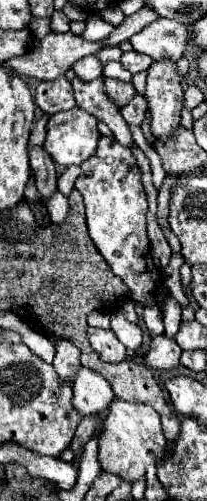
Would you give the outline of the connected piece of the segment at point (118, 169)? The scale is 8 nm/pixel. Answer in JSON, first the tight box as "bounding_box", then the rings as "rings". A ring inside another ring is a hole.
{"bounding_box":[75,136,157,306],"rings":[[[101,136],[95,154],[81,164],[81,174],[75,182],[75,188],[85,200],[89,236],[99,254],[109,264],[111,272],[127,284],[129,294],[135,302],[143,306],[155,304],[149,290],[151,280],[157,280],[155,276],[151,276],[151,270],[157,268],[149,254],[149,240],[145,230],[147,196],[141,186],[141,172],[137,168],[133,152],[125,146],[119,146],[113,136]]]}

